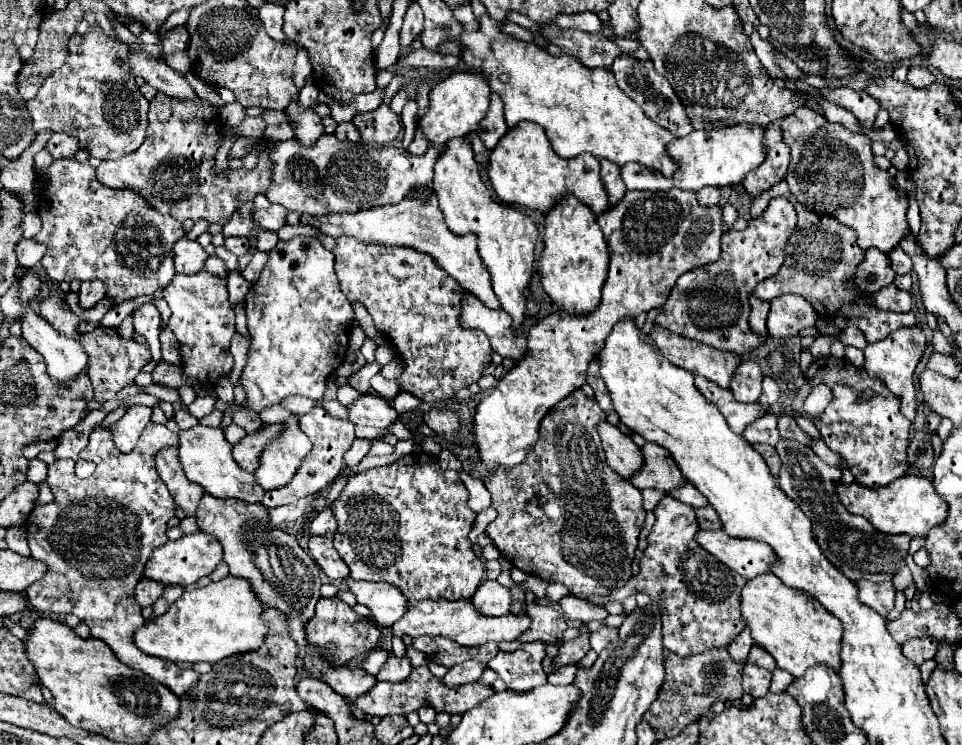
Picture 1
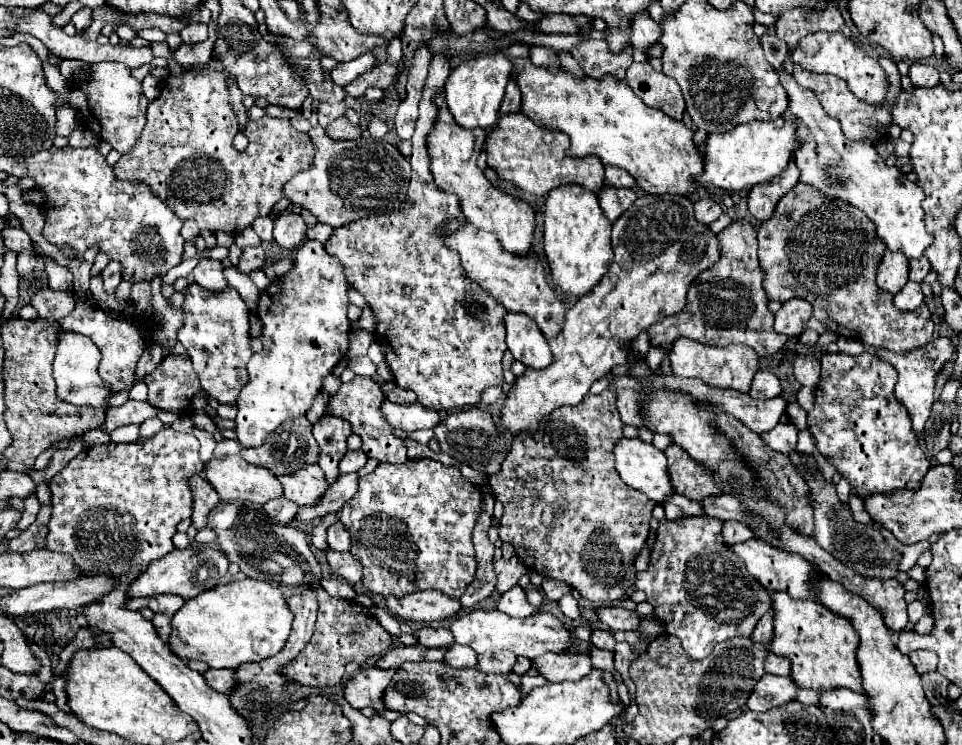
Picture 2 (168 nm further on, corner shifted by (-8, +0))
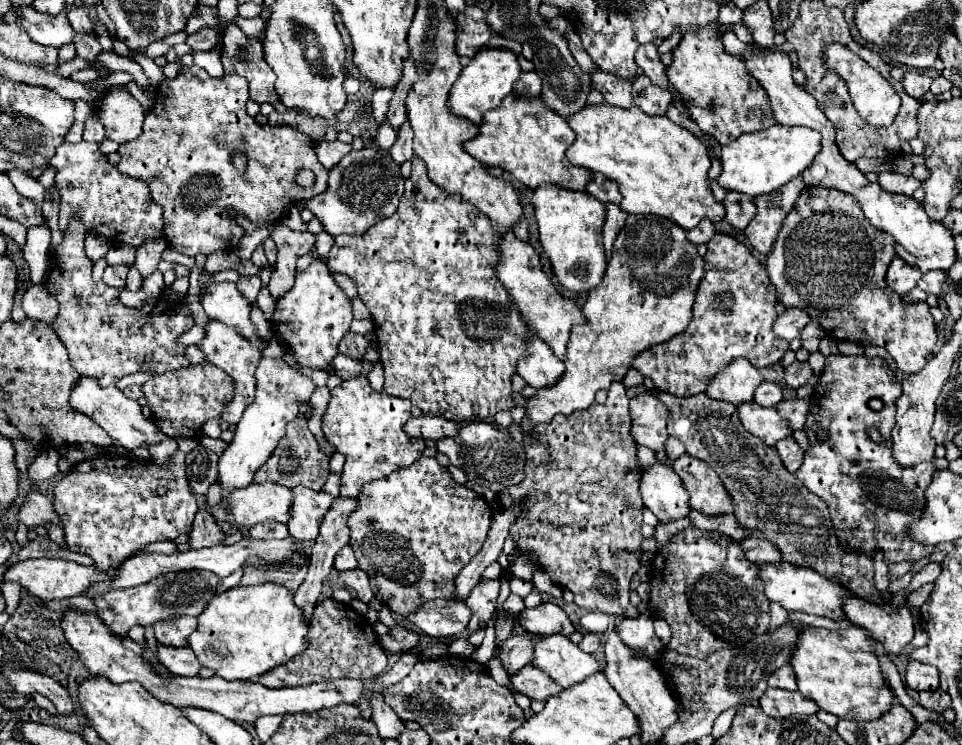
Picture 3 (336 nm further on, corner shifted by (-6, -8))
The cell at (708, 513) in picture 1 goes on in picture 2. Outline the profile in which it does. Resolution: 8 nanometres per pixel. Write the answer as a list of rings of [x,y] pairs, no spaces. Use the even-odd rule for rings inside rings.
[[[726,522],[722,532],[724,532],[724,542],[728,546],[740,544],[740,542],[746,542],[746,540],[754,538],[754,532],[750,528],[746,528],[744,524],[738,524],[738,522]]]

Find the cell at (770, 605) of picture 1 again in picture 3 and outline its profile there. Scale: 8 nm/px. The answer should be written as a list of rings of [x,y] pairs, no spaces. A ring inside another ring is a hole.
[[[800,624],[800,638],[792,652],[790,666],[794,668],[798,692],[814,700],[822,710],[836,714],[838,718],[874,720],[888,712],[894,694],[880,672],[880,662],[874,656],[874,648],[862,628],[824,630]]]

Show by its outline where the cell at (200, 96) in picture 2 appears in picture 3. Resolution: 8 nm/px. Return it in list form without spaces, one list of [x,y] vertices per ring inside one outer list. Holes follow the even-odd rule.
[[[192,64],[184,66],[184,70],[176,78],[166,78],[164,82],[160,82],[154,94],[156,102],[146,114],[142,134],[132,142],[120,144],[118,148],[118,154],[122,156],[118,172],[140,178],[150,186],[152,200],[156,200],[164,208],[164,232],[168,232],[172,248],[176,252],[182,252],[186,256],[208,256],[216,250],[236,248],[244,234],[244,228],[236,224],[228,210],[232,210],[236,216],[246,216],[254,224],[272,224],[282,218],[284,210],[290,204],[324,192],[328,170],[322,168],[322,164],[318,162],[310,136],[292,126],[260,126],[252,116],[248,116],[248,82],[242,76],[226,74],[220,78],[212,78],[206,70]],[[234,150],[240,150],[248,156],[246,174],[238,174],[230,164],[230,154]],[[302,168],[314,170],[314,186],[302,188],[296,184],[296,174]]]

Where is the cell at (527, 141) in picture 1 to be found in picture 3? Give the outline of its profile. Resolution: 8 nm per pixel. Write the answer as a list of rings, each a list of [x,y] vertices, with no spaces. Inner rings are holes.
[[[508,94],[500,108],[484,116],[480,136],[464,144],[464,148],[486,168],[502,168],[532,190],[540,184],[550,182],[556,186],[564,186],[568,190],[584,190],[586,184],[592,180],[592,172],[588,168],[568,164],[565,153],[572,140],[574,132],[572,128],[568,128],[568,122],[550,108],[544,108],[544,102],[540,98],[522,100],[514,94]]]

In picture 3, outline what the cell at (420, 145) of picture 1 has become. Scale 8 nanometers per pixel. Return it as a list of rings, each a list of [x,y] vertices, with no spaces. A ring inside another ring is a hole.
[[[412,158],[412,174],[406,180],[406,192],[400,198],[400,206],[394,216],[388,220],[382,220],[374,224],[368,232],[360,236],[336,236],[334,246],[326,258],[326,264],[330,266],[332,272],[344,274],[356,282],[358,296],[366,304],[366,308],[372,314],[374,320],[374,332],[376,332],[376,342],[378,342],[378,352],[380,352],[380,362],[384,366],[384,392],[396,398],[410,400],[414,406],[418,406],[424,414],[436,414],[444,416],[448,420],[456,422],[474,422],[474,420],[490,420],[494,418],[496,412],[500,410],[510,410],[514,406],[510,392],[512,392],[512,382],[510,376],[516,372],[516,360],[524,352],[524,332],[528,326],[520,320],[516,308],[512,308],[512,300],[508,300],[508,294],[504,288],[500,288],[500,282],[496,276],[492,276],[492,264],[496,264],[496,252],[492,252],[492,244],[496,244],[500,236],[488,228],[488,218],[480,216],[472,204],[466,204],[460,200],[460,196],[448,196],[448,192],[440,192],[436,184],[432,184],[426,176],[424,162],[420,158]]]

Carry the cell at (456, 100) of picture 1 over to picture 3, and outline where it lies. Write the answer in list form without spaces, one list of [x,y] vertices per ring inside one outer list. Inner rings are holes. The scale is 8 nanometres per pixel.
[[[482,48],[470,64],[460,72],[458,80],[452,84],[450,96],[448,96],[448,108],[458,118],[468,118],[476,126],[482,124],[484,114],[488,110],[494,110],[502,104],[502,100],[512,92],[514,82],[520,78],[522,70],[516,60],[516,54],[506,48]]]

